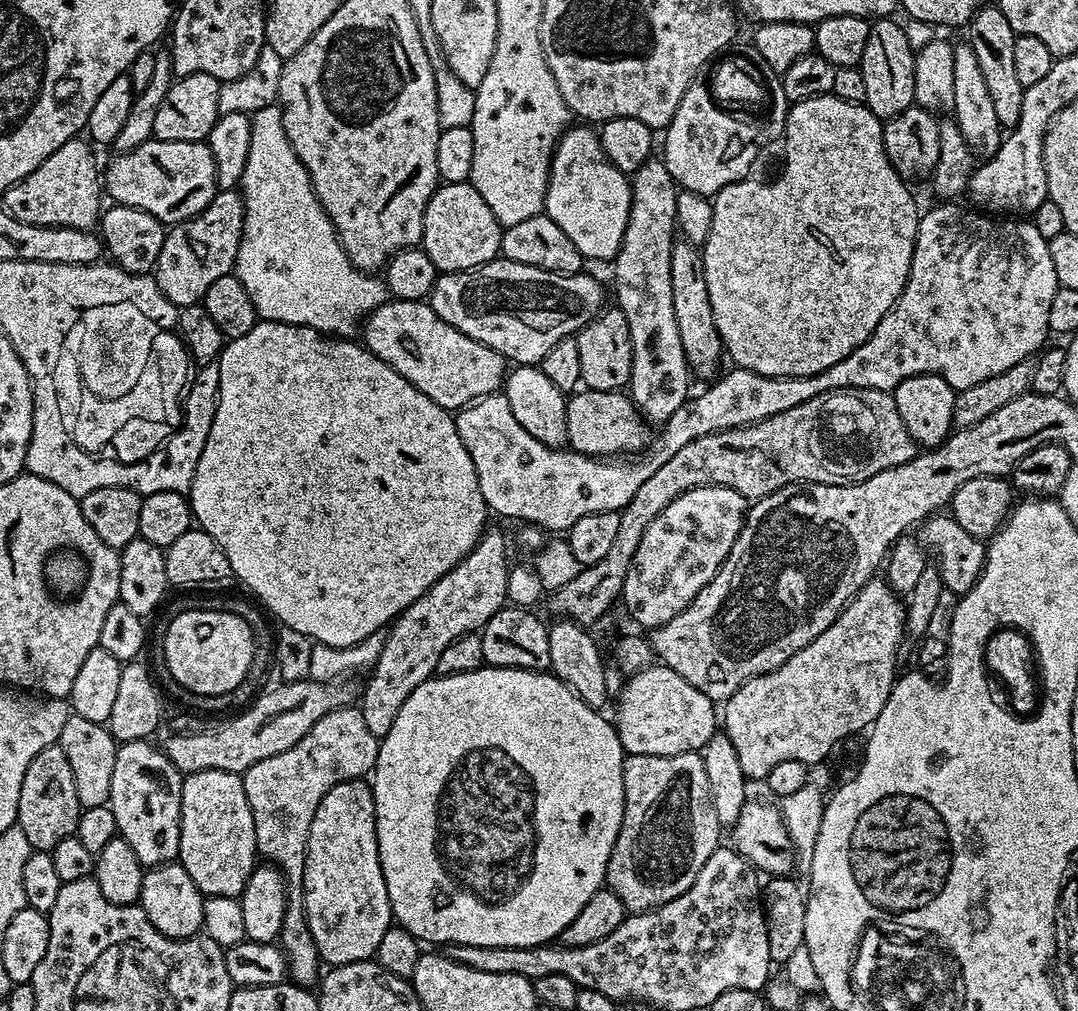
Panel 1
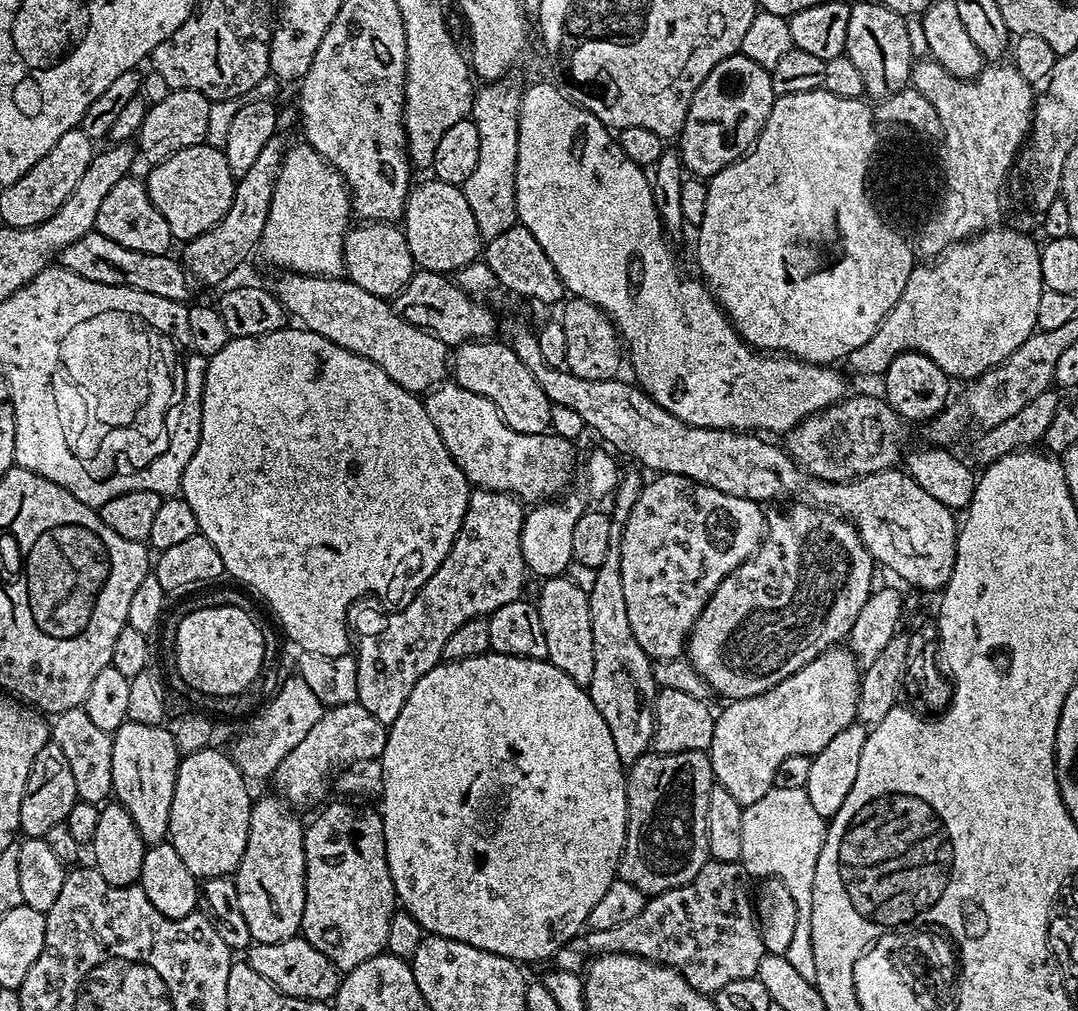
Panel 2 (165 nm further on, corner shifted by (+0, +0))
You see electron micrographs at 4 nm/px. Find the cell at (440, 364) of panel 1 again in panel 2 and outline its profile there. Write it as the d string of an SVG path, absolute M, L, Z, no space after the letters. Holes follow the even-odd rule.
M284 270L279 273L270 290L279 298L285 313L297 316L309 332L322 334L330 342L370 358L398 386L408 392L427 393L437 387L450 372L450 348L432 332L414 326L396 315L393 305L383 296L362 290L352 280L334 276L305 276L303 272Z

